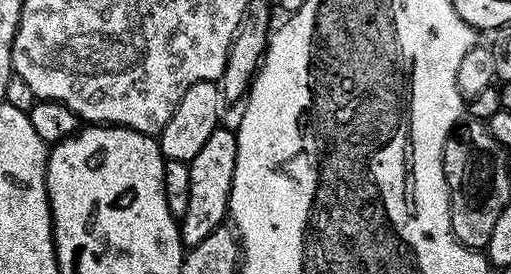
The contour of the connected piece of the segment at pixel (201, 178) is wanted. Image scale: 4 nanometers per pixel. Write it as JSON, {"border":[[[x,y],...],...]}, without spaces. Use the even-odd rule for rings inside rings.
{"border":[[[218,126],[210,138],[206,138],[202,150],[188,164],[190,174],[190,203],[186,205],[186,214],[179,217],[180,243],[193,246],[202,242],[212,231],[221,227],[228,216],[228,203],[234,182],[234,166],[238,146],[236,133],[230,127]]]}

